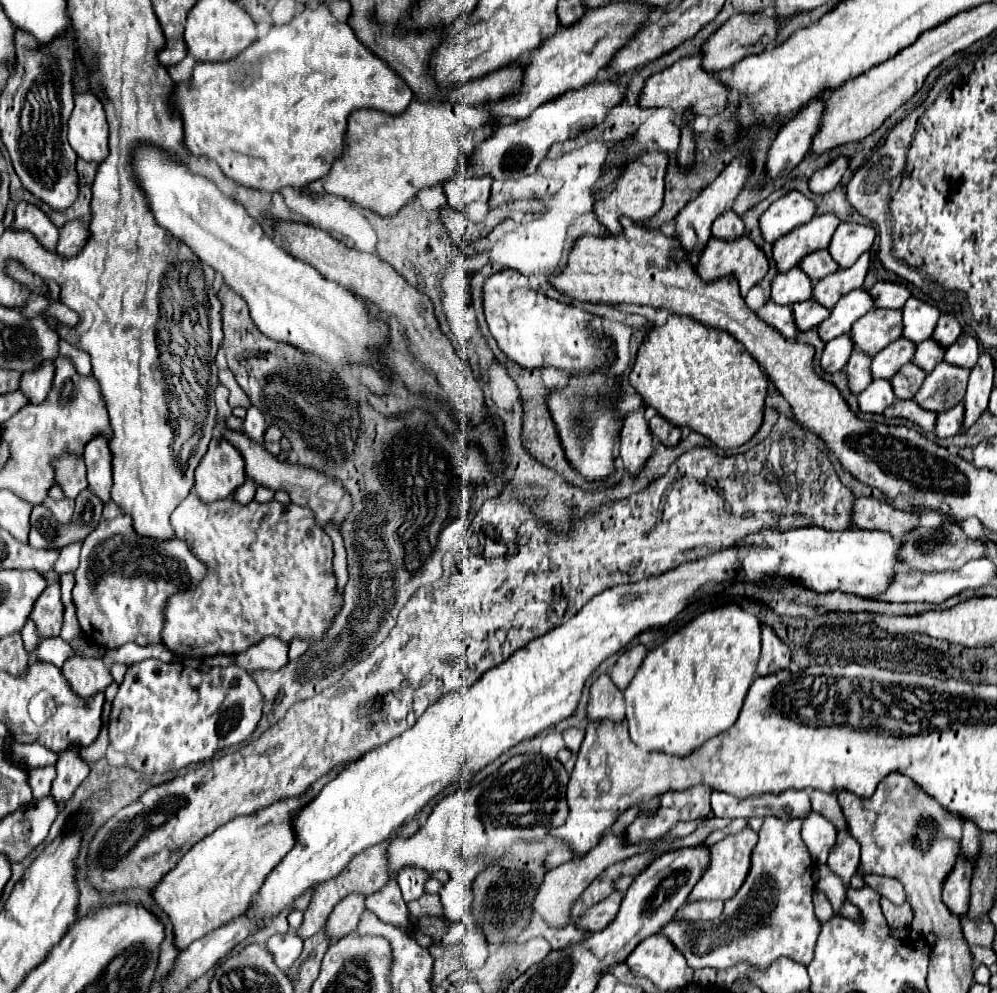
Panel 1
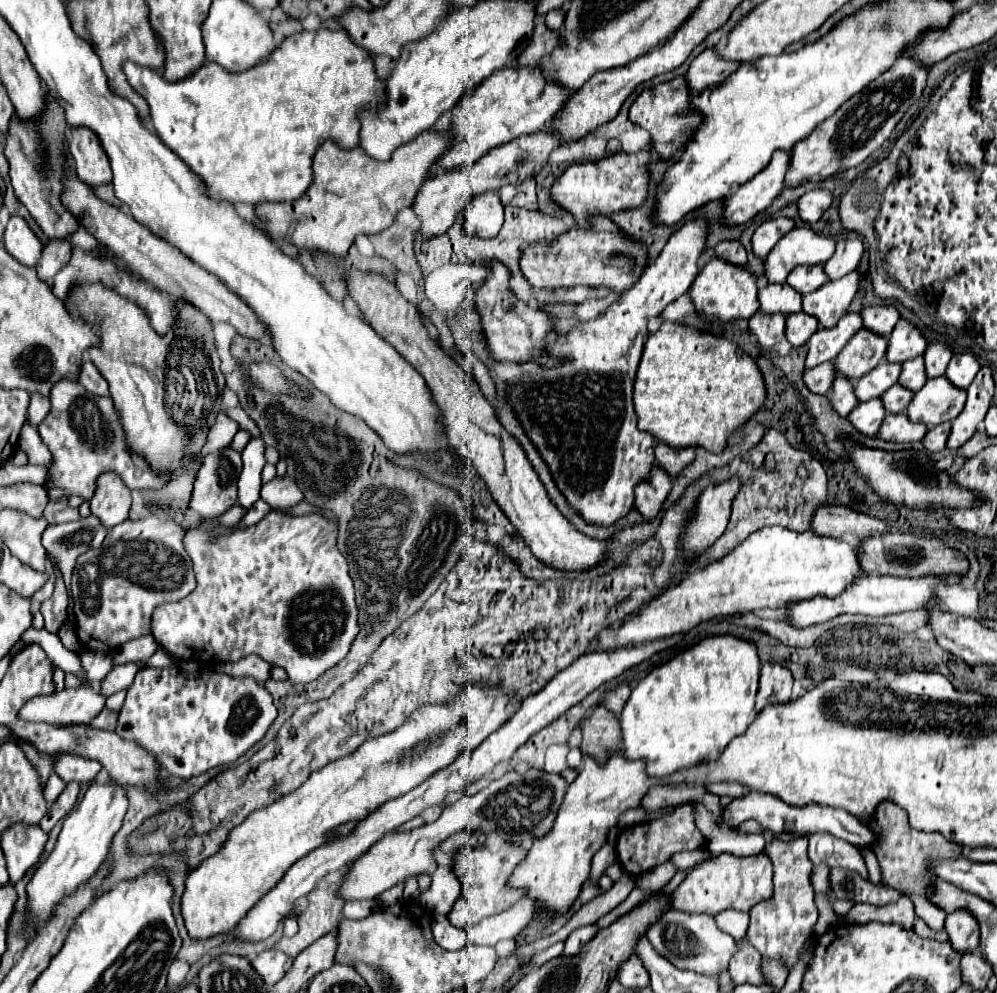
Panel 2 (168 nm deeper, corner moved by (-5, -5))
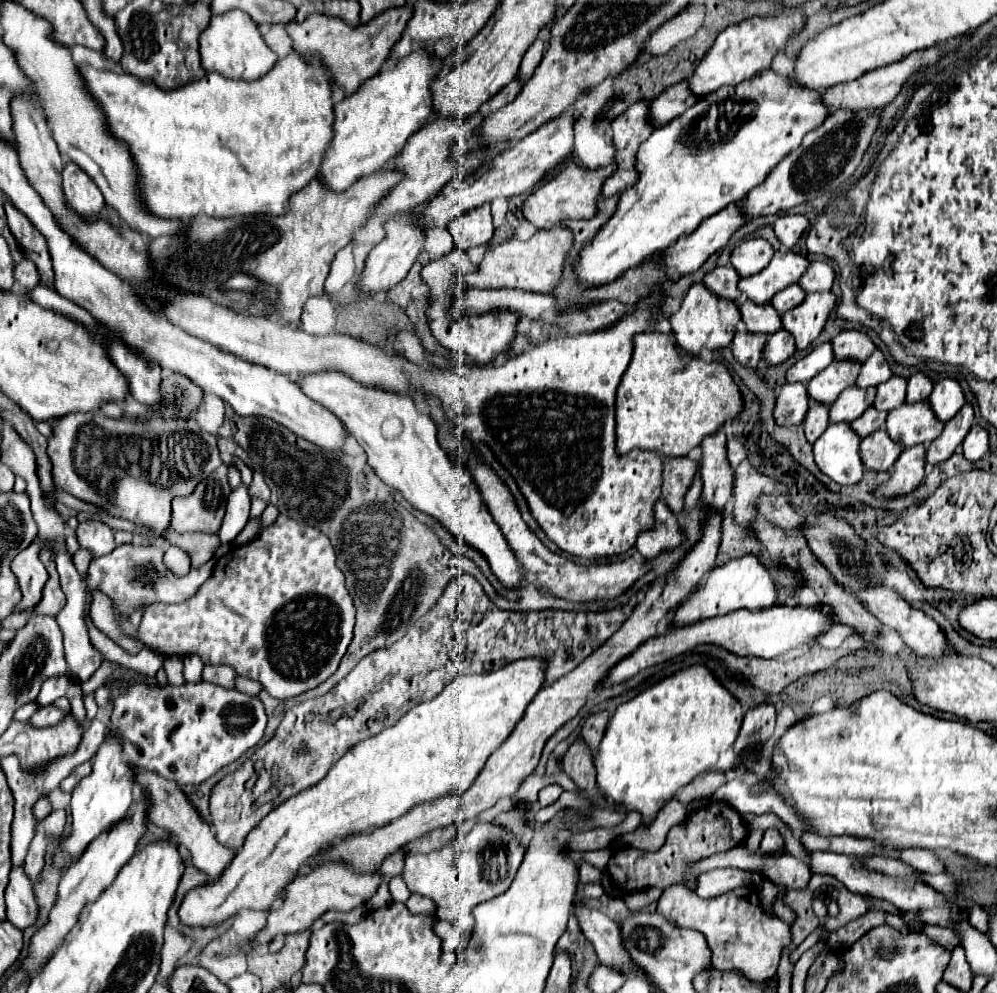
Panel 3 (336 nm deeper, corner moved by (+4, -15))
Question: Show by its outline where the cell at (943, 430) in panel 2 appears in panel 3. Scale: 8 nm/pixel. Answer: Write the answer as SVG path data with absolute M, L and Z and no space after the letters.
M909 447L903 449L899 459L893 465L891 477L881 483L877 489L873 489L875 497L899 497L899 495L909 495L913 493L921 483L923 483L923 465L925 465L925 447Z

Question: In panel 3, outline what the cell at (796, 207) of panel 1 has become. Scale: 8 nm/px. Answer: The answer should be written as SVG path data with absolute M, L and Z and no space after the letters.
M749 239L737 245L731 253L731 267L741 277L751 277L767 267L773 257L773 249L765 239Z

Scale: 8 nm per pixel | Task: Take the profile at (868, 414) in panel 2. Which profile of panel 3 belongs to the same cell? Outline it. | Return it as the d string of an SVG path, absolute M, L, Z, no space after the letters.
M849 423L829 425L827 431L813 443L817 467L839 485L859 483L863 473L859 443L861 439L849 431Z

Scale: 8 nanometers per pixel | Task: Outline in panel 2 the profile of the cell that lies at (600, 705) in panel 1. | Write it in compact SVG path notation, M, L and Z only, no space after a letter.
M598 705L592 715L582 723L582 745L584 755L598 759L600 763L608 757L608 753L620 749L622 745L622 729L620 719L604 705Z

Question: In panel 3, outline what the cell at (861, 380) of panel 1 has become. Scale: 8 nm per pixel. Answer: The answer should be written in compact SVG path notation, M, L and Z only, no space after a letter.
M809 403L809 411L803 421L805 439L809 443L815 443L827 429L827 425L829 425L829 407L817 407L817 403Z

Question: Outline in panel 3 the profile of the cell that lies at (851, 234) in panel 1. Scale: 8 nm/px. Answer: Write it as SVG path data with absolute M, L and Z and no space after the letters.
M813 261L803 273L803 277L797 281L797 285L805 293L815 293L815 291L829 291L833 281L835 281L833 267L825 261Z

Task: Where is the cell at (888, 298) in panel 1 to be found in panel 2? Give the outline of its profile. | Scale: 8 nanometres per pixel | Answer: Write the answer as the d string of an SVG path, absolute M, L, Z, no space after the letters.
M872 305L862 309L862 319L866 329L880 335L890 335L890 329L894 329L898 323L900 313L894 305Z

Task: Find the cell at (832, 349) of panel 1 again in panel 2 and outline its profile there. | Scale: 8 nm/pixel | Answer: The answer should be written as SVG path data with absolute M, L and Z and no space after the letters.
M834 361L820 363L820 365L816 365L804 373L804 381L806 381L808 389L812 393L822 393L822 395L826 395L830 391L834 377L836 377Z

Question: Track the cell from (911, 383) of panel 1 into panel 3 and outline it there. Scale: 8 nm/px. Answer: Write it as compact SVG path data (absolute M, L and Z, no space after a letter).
M869 407L869 411L865 411L865 415L861 415L859 419L855 419L849 427L853 433L857 433L861 439L871 435L877 429L885 427L885 411L877 411L875 407Z

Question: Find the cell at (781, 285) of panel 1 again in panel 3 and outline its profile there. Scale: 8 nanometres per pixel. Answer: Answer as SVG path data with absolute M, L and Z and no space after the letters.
M745 301L741 303L739 311L741 311L741 319L749 333L773 335L775 331L781 329L781 315L773 309L771 303L757 305L753 301Z

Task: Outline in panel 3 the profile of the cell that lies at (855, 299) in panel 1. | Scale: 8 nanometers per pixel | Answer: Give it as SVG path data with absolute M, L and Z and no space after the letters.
M829 343L815 347L809 355L799 359L793 367L787 369L787 383L809 383L817 373L821 373L833 361L833 351Z

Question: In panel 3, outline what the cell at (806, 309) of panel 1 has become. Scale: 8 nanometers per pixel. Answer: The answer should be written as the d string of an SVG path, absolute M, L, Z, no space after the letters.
M785 329L773 333L763 347L763 359L767 361L767 365L779 365L785 359L789 359L793 353L795 353L793 335L787 335Z

